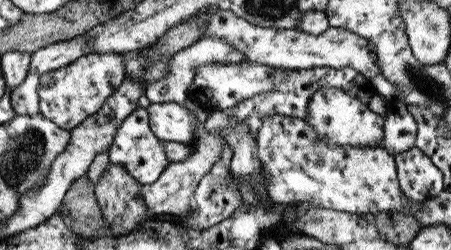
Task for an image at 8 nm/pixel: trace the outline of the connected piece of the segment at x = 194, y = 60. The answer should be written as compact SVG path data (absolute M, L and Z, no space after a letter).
M204 36L175 52L169 61L167 72L165 77L155 79L152 83L149 83L144 90L144 96L150 104L154 103L174 103L184 104L187 99L191 85L193 84L193 73L196 66L204 64L235 64L243 60L243 55L235 50L234 46L226 43L224 38L217 38L216 36Z

